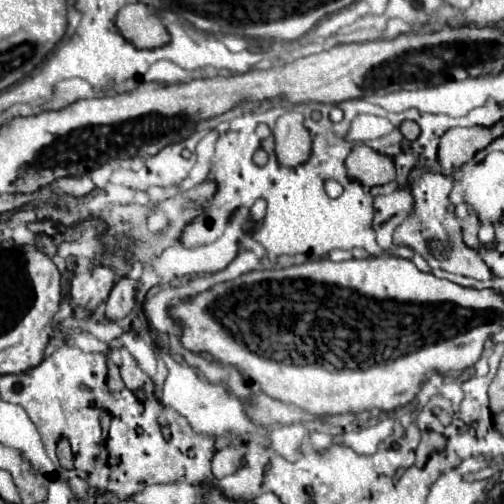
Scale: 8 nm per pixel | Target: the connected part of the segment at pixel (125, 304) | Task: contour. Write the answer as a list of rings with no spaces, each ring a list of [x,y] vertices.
[[[122,278],[110,292],[106,306],[104,306],[104,318],[106,320],[122,320],[124,316],[130,314],[134,308],[134,292],[136,292],[136,282],[130,278]]]

